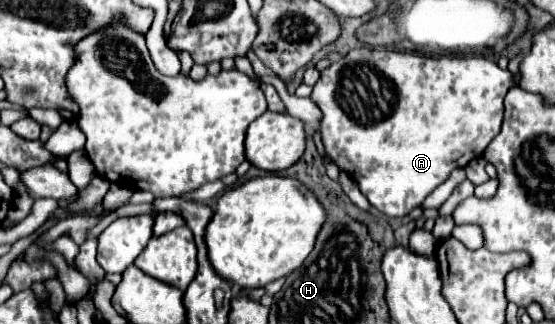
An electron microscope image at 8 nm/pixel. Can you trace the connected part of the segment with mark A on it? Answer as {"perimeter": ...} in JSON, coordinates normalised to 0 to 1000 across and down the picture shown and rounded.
{"perimeter":[[[634,151],[580,219],[559,306],[580,336],[580,441],[602,503],[627,534],[674,645],[699,670],[732,670],[807,540],[868,485],[876,448],[901,410],[908,299],[937,238],[901,213],[876,176],[796,173],[782,182],[751,164]]]}

